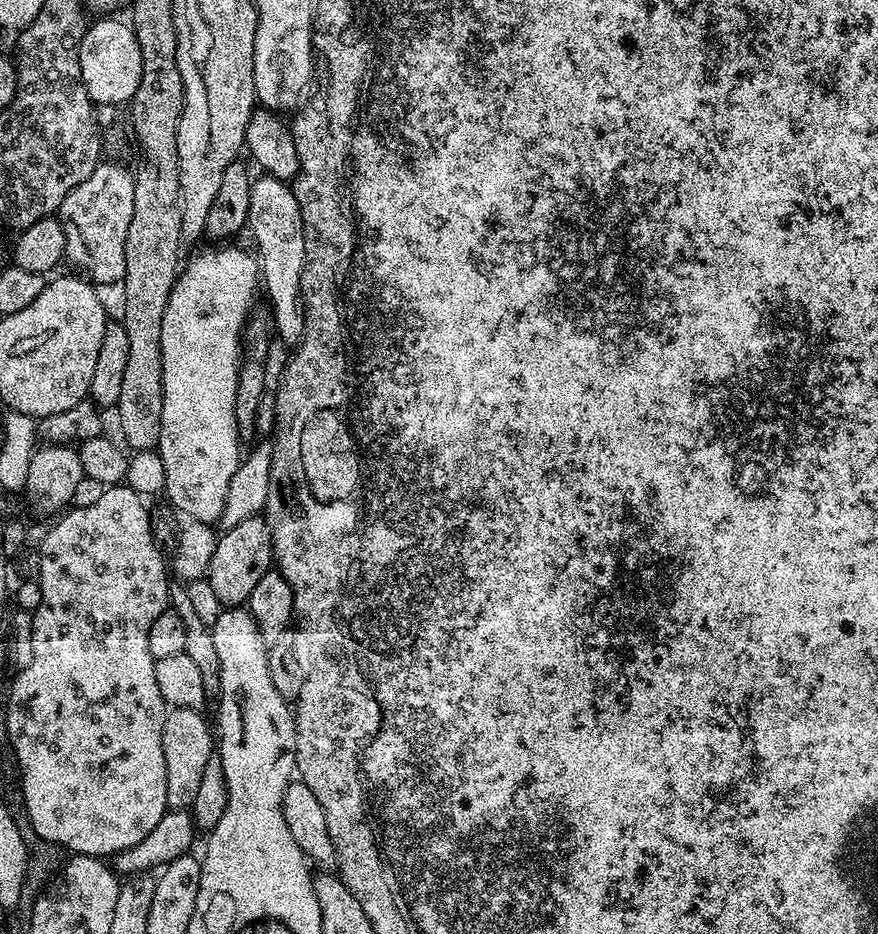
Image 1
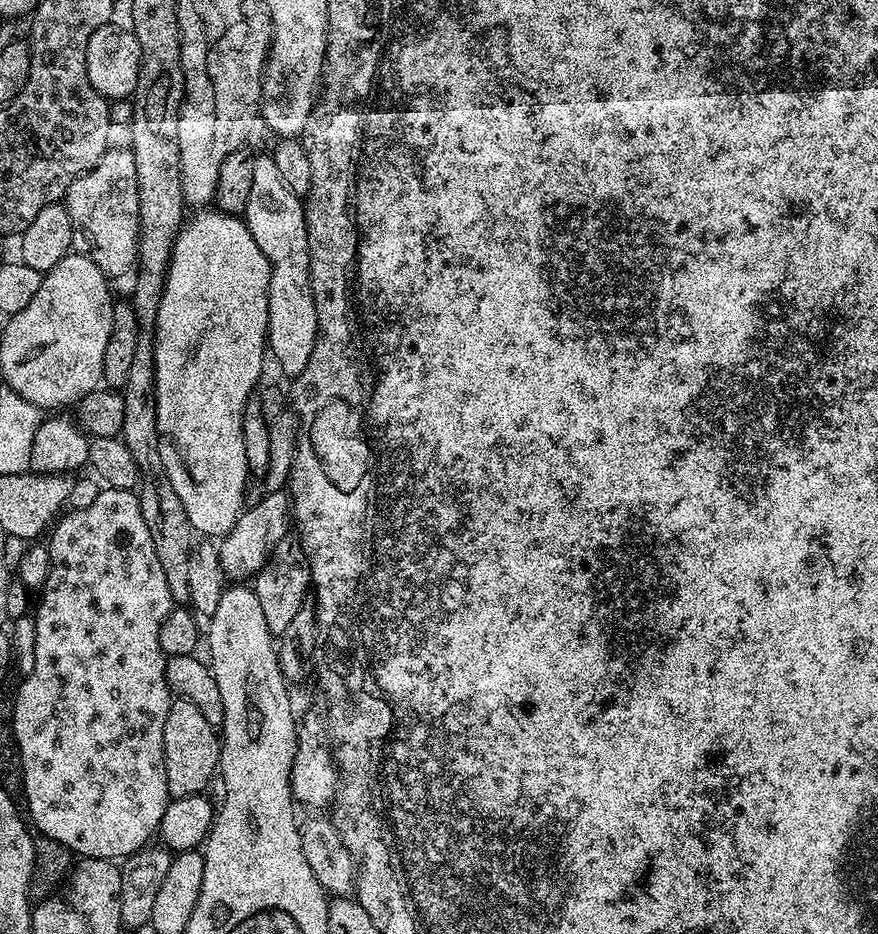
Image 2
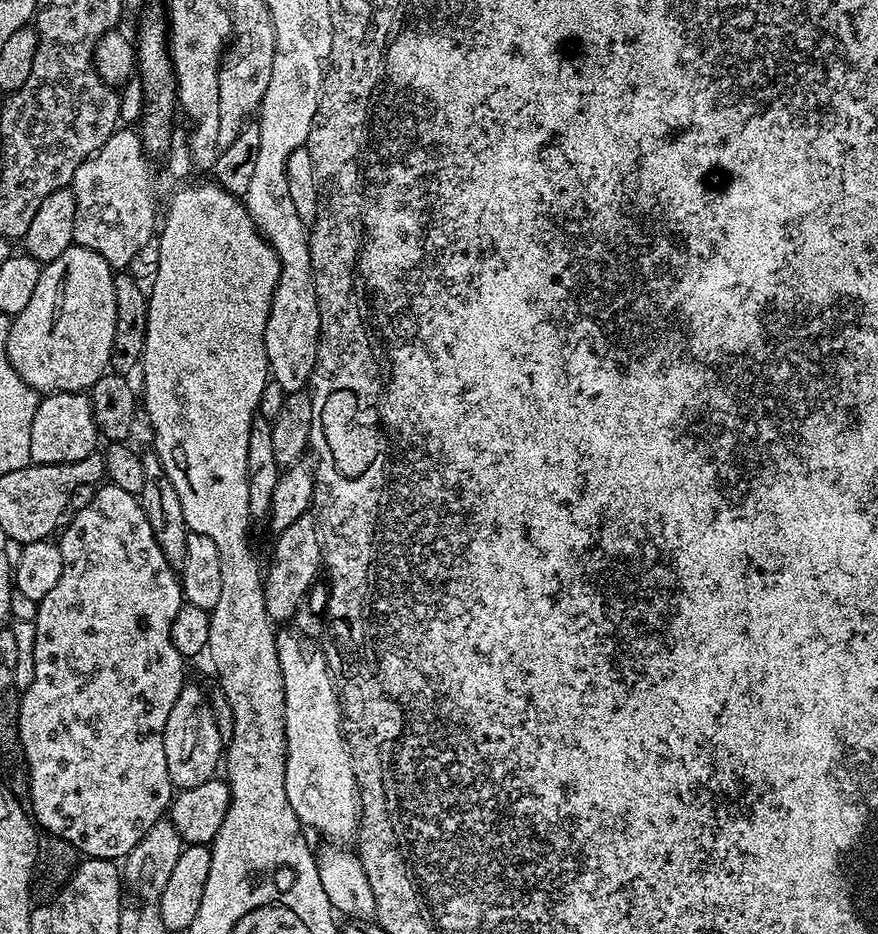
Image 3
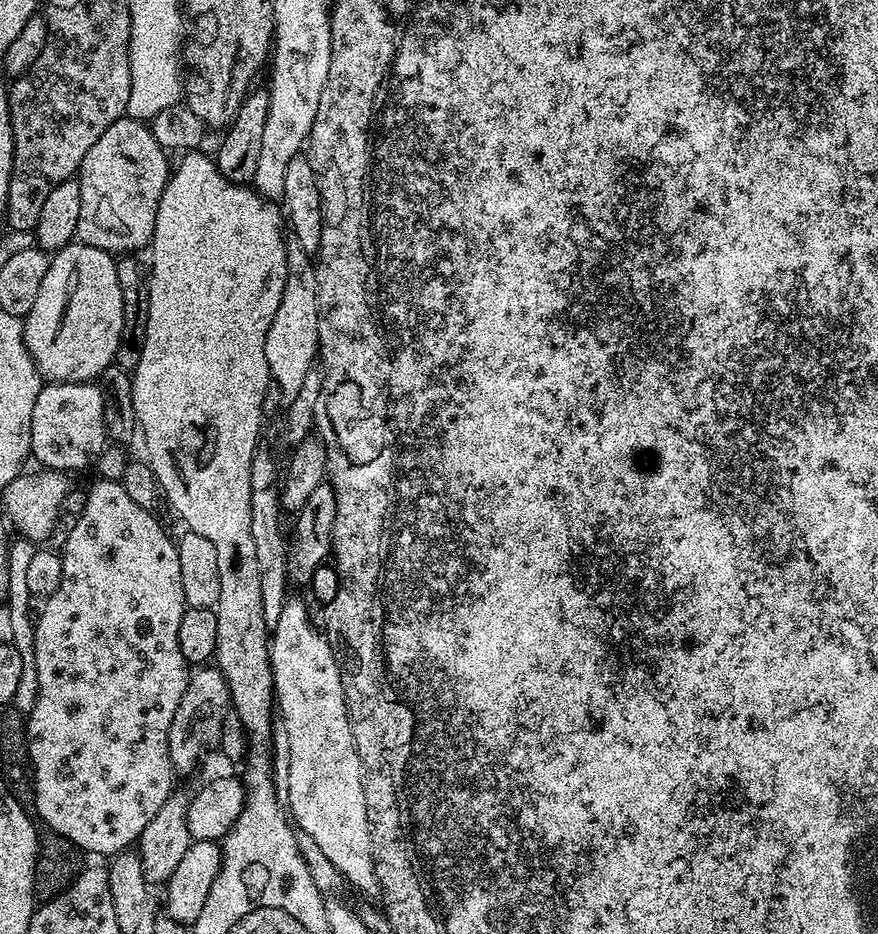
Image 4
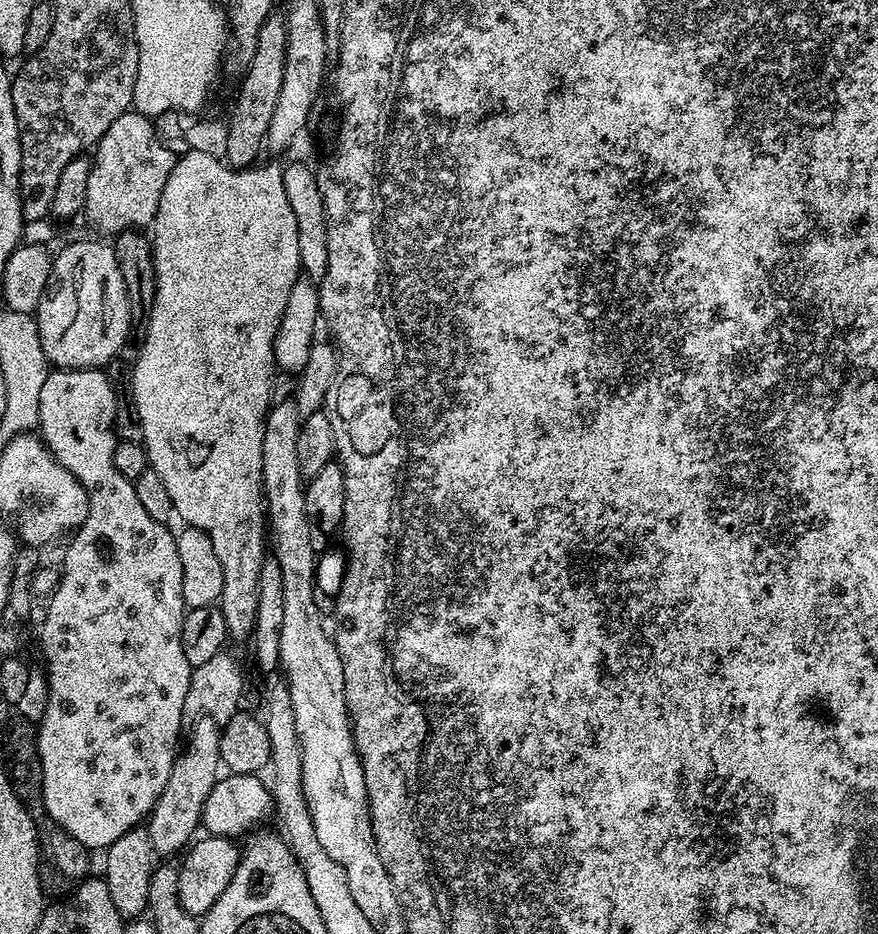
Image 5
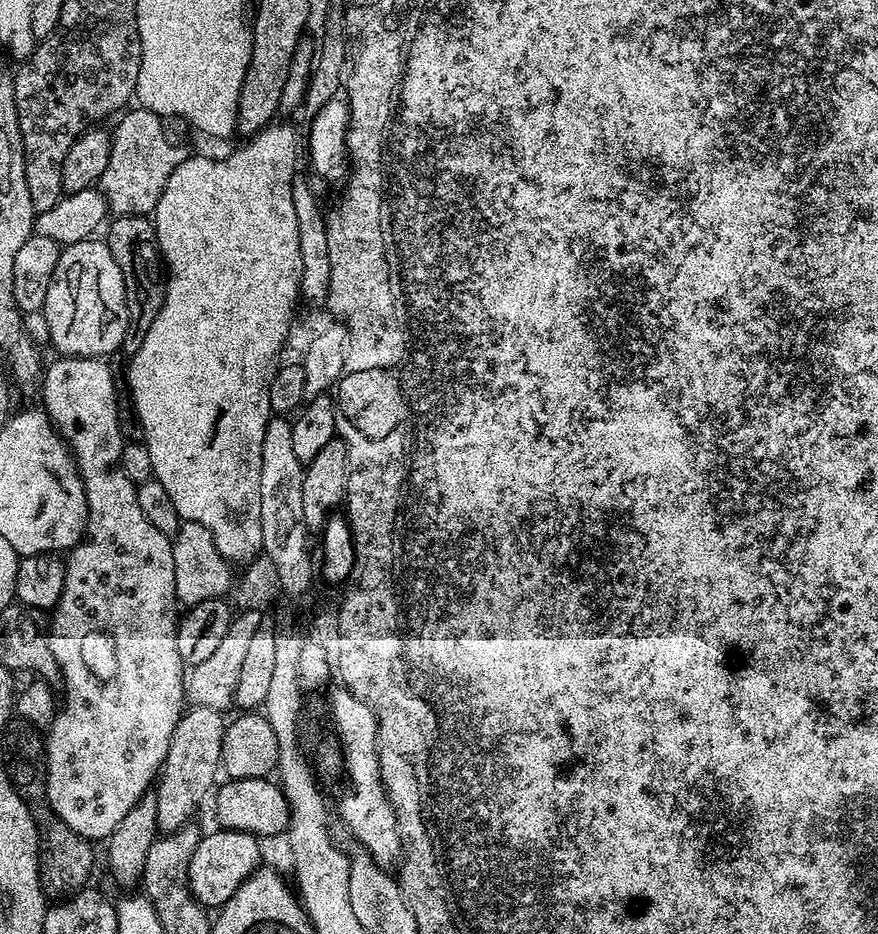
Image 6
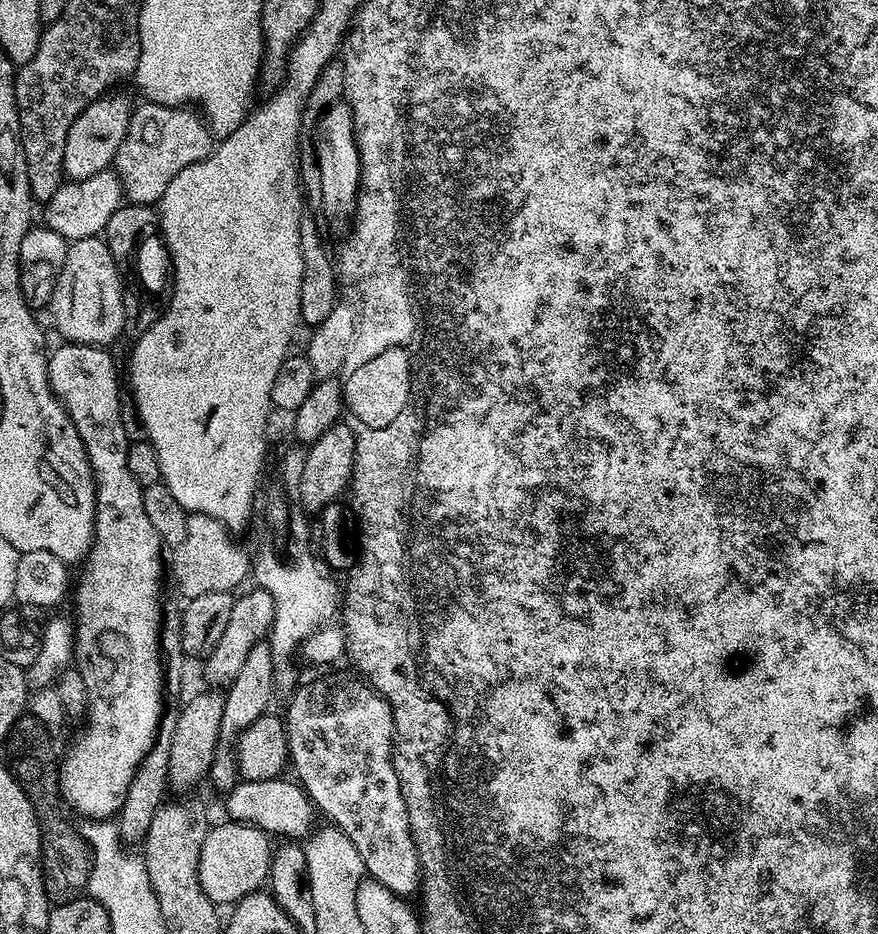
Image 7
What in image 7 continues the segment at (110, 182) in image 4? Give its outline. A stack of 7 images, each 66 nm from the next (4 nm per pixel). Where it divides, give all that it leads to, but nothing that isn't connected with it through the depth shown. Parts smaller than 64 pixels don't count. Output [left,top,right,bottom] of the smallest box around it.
[114,102,214,205]

